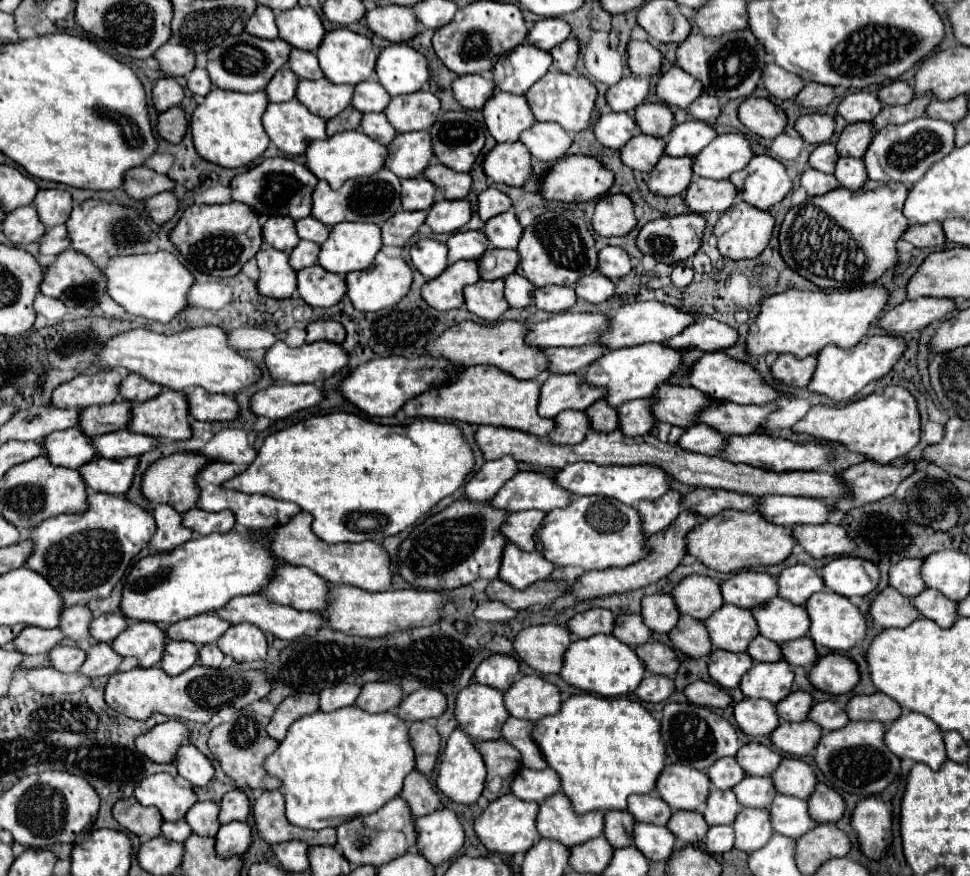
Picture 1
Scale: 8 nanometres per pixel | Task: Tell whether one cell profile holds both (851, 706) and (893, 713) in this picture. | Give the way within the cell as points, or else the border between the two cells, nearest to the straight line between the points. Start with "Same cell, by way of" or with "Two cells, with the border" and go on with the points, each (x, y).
Same cell, by way of (872, 714)

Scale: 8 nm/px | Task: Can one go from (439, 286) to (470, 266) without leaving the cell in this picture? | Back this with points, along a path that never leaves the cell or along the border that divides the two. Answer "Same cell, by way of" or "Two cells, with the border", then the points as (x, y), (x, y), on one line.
Same cell, by way of (444, 290)

